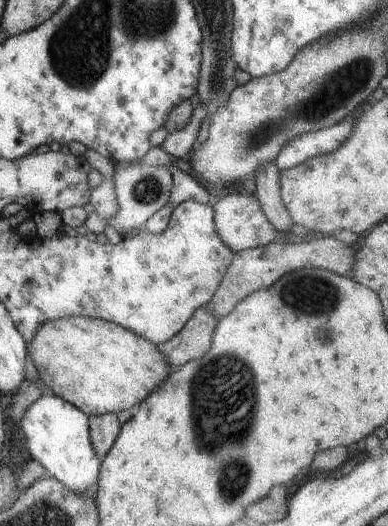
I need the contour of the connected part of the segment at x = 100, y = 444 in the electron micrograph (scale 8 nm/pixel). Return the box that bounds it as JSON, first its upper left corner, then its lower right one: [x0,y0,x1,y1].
[87,412,121,459]

